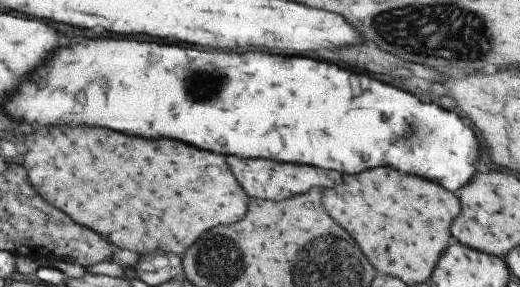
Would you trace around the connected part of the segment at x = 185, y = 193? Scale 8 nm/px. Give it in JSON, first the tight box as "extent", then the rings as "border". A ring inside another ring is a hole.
{"extent":[21,127,248,255],"border":[[[40,127],[38,129],[38,135],[32,133],[30,137],[26,137],[24,145],[26,145],[26,151],[22,152],[24,157],[22,157],[21,165],[25,169],[30,185],[36,189],[36,193],[42,199],[46,199],[48,203],[52,203],[58,209],[62,209],[74,223],[82,223],[84,227],[88,227],[88,229],[96,231],[98,235],[102,235],[112,245],[116,245],[120,249],[130,249],[130,251],[134,251],[138,255],[150,253],[150,251],[156,251],[156,249],[162,249],[166,253],[182,255],[204,231],[208,231],[208,229],[212,229],[216,225],[230,225],[230,223],[242,219],[244,213],[246,213],[248,197],[240,189],[240,185],[236,183],[236,179],[232,177],[232,173],[230,173],[224,157],[222,155],[214,155],[210,151],[202,151],[202,149],[190,147],[190,145],[180,143],[180,141],[172,141],[172,139],[150,139],[150,143],[146,143],[146,139],[138,139],[138,137],[114,133],[110,129],[100,129],[100,127],[72,127],[70,131],[68,131],[68,127],[48,127],[46,131],[44,131],[44,127]]]}

